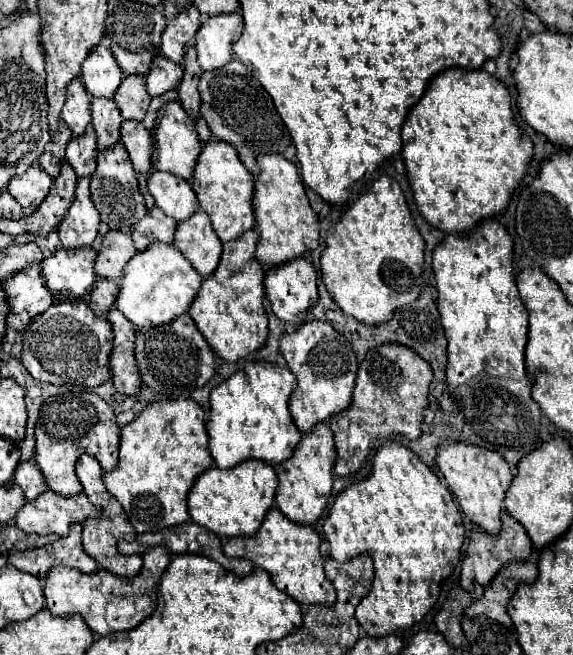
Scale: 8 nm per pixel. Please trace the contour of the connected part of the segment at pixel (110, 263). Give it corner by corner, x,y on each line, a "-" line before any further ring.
111,230
103,238
103,248
97,254
95,272
99,278
107,280
121,280
123,266
137,254
133,240
125,232

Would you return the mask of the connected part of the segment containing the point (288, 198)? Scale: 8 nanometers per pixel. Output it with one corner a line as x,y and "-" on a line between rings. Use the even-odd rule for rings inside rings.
281,154
259,156
257,162
261,168
253,196
255,220
259,230
257,258
261,264
275,268
319,246
319,220
309,204
309,198
305,194
305,184
301,184
295,164
287,162

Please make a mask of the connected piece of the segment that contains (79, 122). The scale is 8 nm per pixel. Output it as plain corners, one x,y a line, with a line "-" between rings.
75,78
67,88
67,102
63,106
61,118
73,130
73,136
81,136
91,122
91,96
79,78

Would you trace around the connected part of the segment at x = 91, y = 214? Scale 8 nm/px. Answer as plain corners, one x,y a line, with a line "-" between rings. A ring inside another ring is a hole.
79,178
75,200
61,220
57,232
63,248
77,250
95,242
99,232
99,212
89,198
89,178

